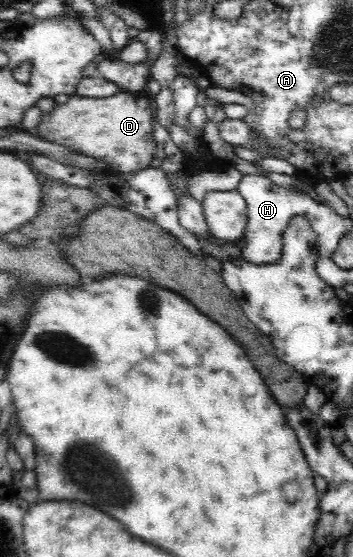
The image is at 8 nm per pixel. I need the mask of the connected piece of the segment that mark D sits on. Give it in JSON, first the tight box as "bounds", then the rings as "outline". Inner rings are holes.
{"bounds":[37,92,156,173],"outline":[[[119,92],[111,97],[98,99],[73,95],[65,105],[58,105],[53,112],[44,114],[38,125],[40,133],[37,137],[67,147],[95,161],[101,161],[115,172],[131,173],[133,170],[151,167],[151,161],[156,157],[150,125],[153,115],[154,109],[149,106],[148,101],[143,97],[135,97],[133,93]]]}

